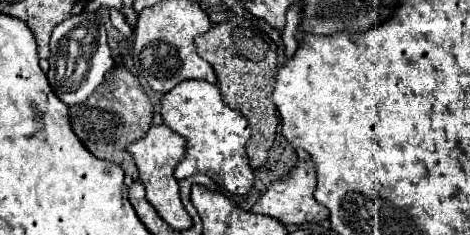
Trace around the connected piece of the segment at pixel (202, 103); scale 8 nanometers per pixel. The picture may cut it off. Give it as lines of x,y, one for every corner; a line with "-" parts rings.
183,81
167,91
161,101
165,125
187,139
187,155
175,167
175,177
185,179
197,173
209,175
217,185
233,195
245,195
255,183
255,173
249,165
245,143
251,137
251,127
241,113
223,103
219,87
205,81

